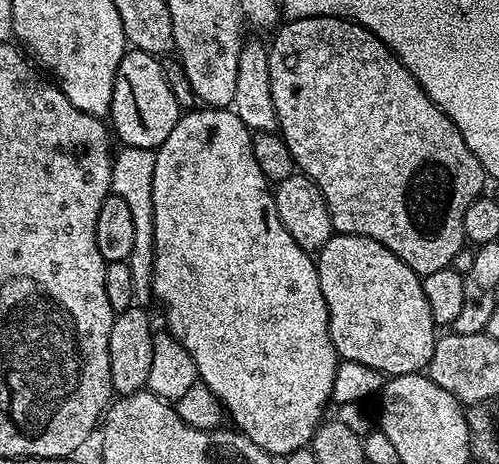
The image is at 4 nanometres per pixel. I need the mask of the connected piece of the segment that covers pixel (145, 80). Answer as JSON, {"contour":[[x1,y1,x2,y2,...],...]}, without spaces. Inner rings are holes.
{"contour":[[128,48,117,67,109,121,113,126,114,136,116,133,124,146,156,150,165,143,165,139,169,139,169,131,173,131,173,127,179,122,181,110,169,89,160,62,160,58,154,53]]}

